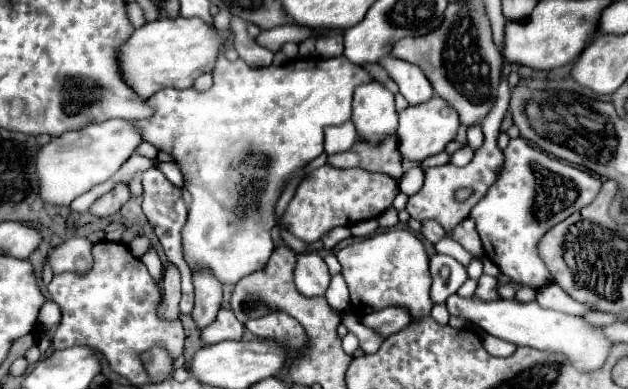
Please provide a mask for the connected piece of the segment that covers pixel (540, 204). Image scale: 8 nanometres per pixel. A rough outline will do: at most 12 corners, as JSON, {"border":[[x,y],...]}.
{"border":[[511,139],[471,211],[485,255],[515,283],[549,285],[539,237],[601,185]]}

